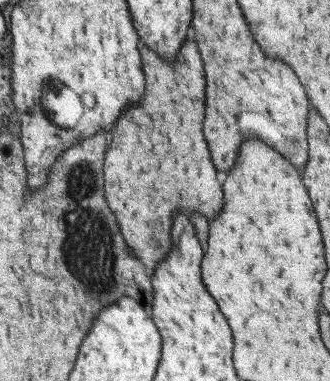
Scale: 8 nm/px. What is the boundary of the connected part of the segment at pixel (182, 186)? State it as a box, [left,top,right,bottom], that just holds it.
[103,38,222,273]

